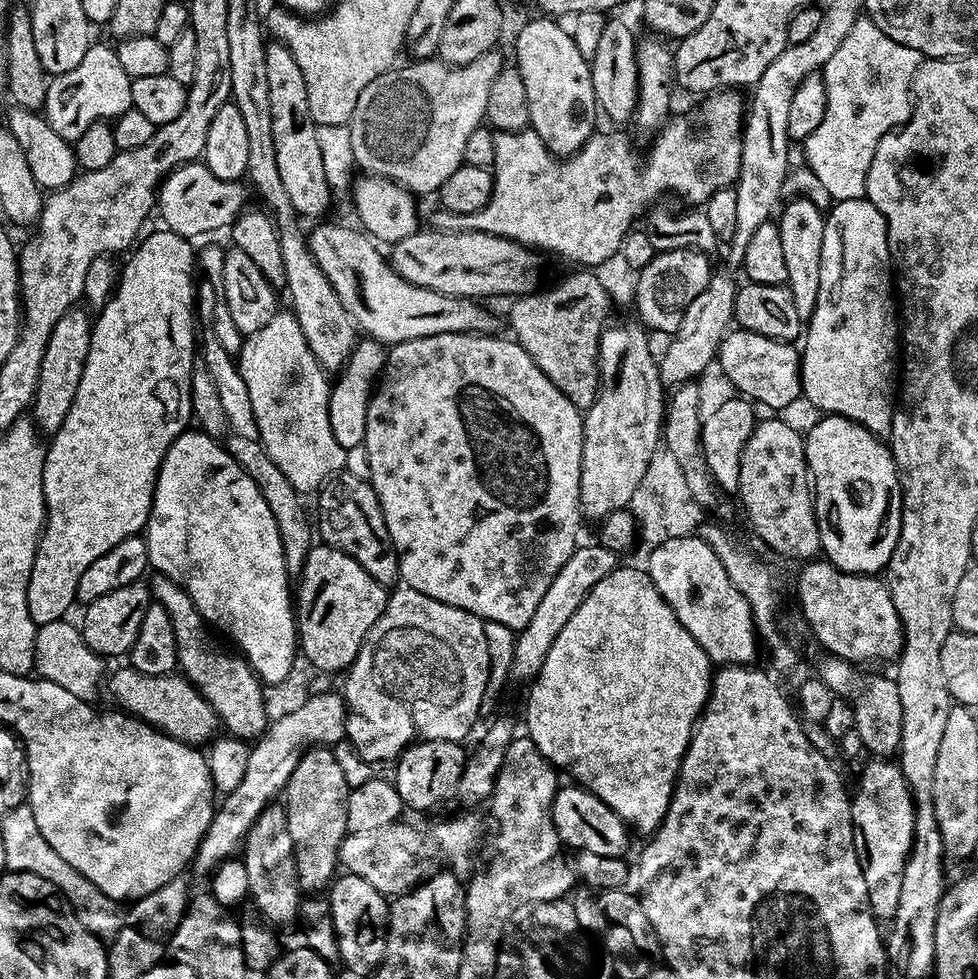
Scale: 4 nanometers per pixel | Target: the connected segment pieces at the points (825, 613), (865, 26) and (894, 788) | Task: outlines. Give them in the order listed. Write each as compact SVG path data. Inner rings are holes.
M823 558L805 563L796 576L796 600L812 636L829 656L864 666L867 660L895 661L904 644L904 628L883 579L842 572Z
M867 18L854 22L849 34L843 39L838 50L831 55L822 69L826 82L826 114L822 122L802 141L806 167L826 186L826 194L833 201L858 199L866 190L866 174L874 158L878 142L887 132L901 127L912 117L912 79L918 70L922 56L918 50L902 45L893 38L882 34L878 26Z
M872 758L869 761L861 770L860 785L857 786L856 792L854 788L854 795L851 797L854 850L866 874L866 894L870 894L870 910L875 914L877 921L888 922L898 910L898 897L902 891L902 870L906 870L906 858L910 854L914 838L914 806L899 763L888 758Z

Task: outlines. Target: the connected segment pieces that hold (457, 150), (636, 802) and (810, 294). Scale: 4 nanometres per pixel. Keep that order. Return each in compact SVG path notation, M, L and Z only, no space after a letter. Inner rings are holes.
M493 50L482 54L482 58L474 58L474 62L466 66L446 64L439 58L401 63L386 74L374 78L374 82L370 82L370 86L358 94L358 106L354 106L354 114L347 125L355 167L369 176L393 180L413 194L439 193L442 182L446 182L446 178L450 178L450 174L454 174L454 170L465 163L464 151L470 134L485 123L486 98L490 98L490 86L506 64L506 60L498 53Z
M616 567L613 572L606 574L594 590L590 590L588 597L574 610L574 615L566 626L562 626L562 634L554 638L554 646L550 646L550 654L546 654L546 662L542 662L542 670L537 674L535 680L531 681L528 692L528 709L524 712L524 720L528 723L526 735L528 739L538 746L548 763L561 773L569 772L573 776L575 783L581 788L586 788L593 792L599 800L606 802L618 818L622 818L633 833L648 832L655 833L656 827L664 820L666 810L670 806L672 791L676 785L676 776L680 773L680 763L688 749L688 743L692 737L692 731L696 728L696 721L699 720L704 709L708 707L708 695L712 693L712 677L714 675L714 665L712 659L690 638L690 630L678 622L674 610L658 594L654 582L648 577L647 571L640 568Z
M792 198L784 209L779 209L778 234L782 237L782 250L788 271L788 289L794 294L794 307L801 318L808 318L818 301L818 286L821 281L822 242L825 213L814 202Z

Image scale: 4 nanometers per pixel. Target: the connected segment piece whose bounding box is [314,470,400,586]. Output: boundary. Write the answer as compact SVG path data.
M345 470L333 476L319 489L320 501L316 504L316 512L314 508L318 536L323 543L354 558L354 562L358 562L358 566L362 566L362 570L366 570L370 578L382 585L392 586L400 580L400 567L396 551L390 542L390 530L386 530L386 518L382 514L378 494L374 494L371 483L363 475L360 476L355 476L351 470Z

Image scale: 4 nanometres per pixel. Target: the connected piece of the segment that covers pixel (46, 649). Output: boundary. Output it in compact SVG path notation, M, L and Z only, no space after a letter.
M65 618L37 627L34 672L39 679L54 682L54 686L62 686L62 690L74 694L74 698L92 702L95 701L95 696L102 692L102 685L106 680L106 660L94 650L90 650L90 646L86 646L79 627L70 621L71 619Z

